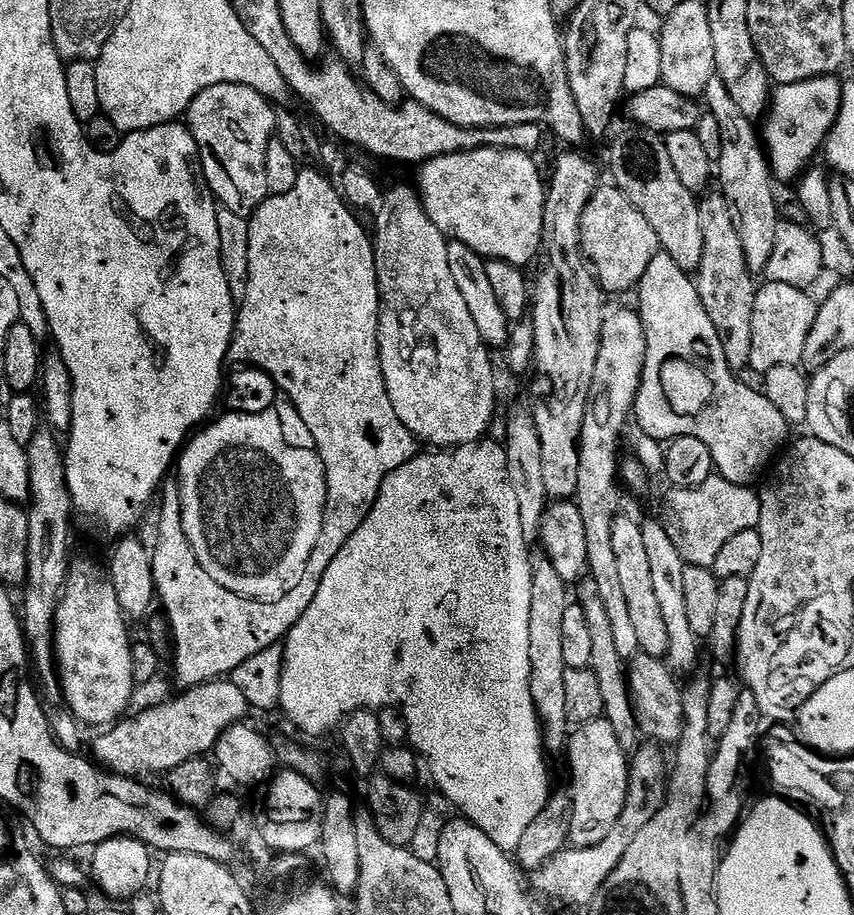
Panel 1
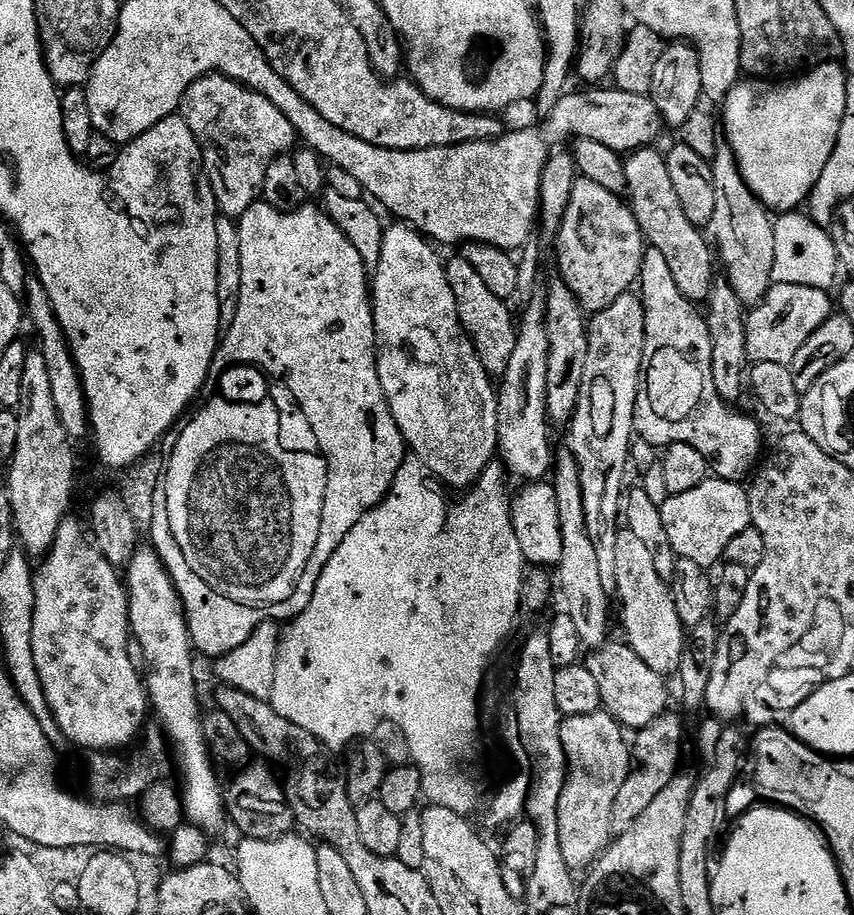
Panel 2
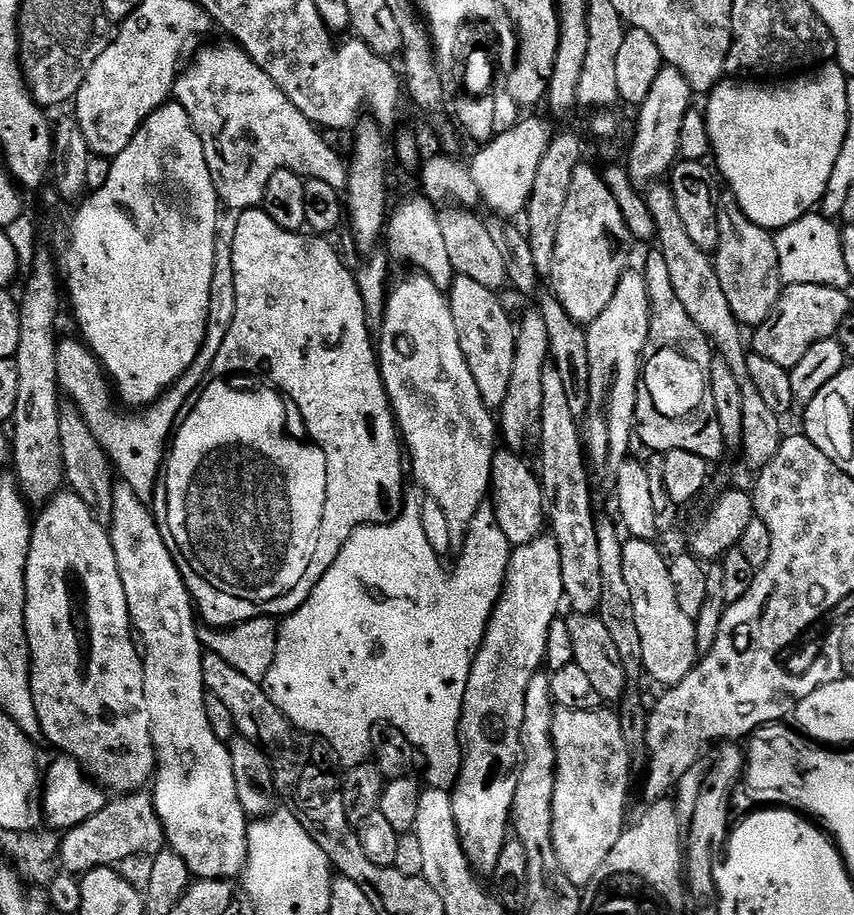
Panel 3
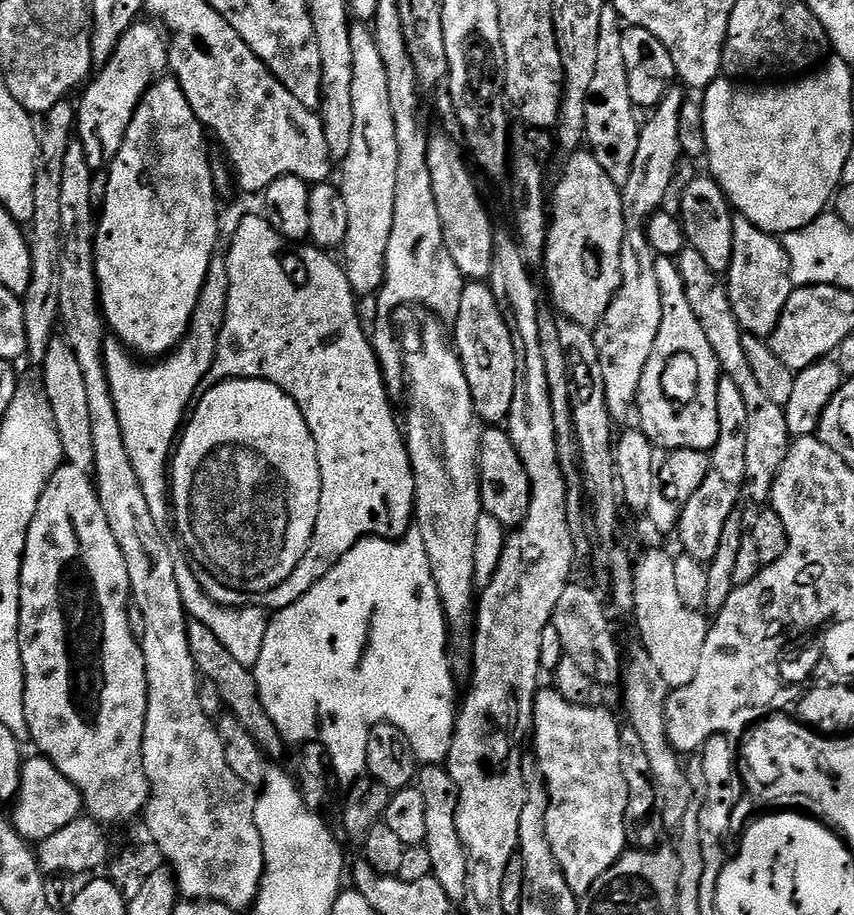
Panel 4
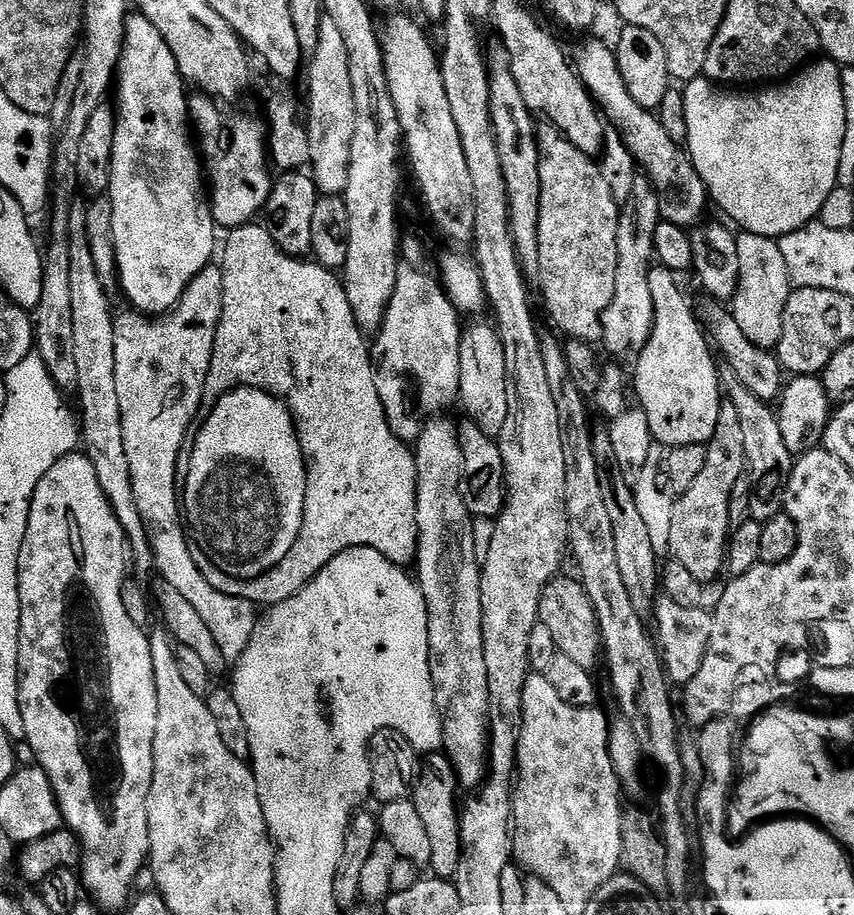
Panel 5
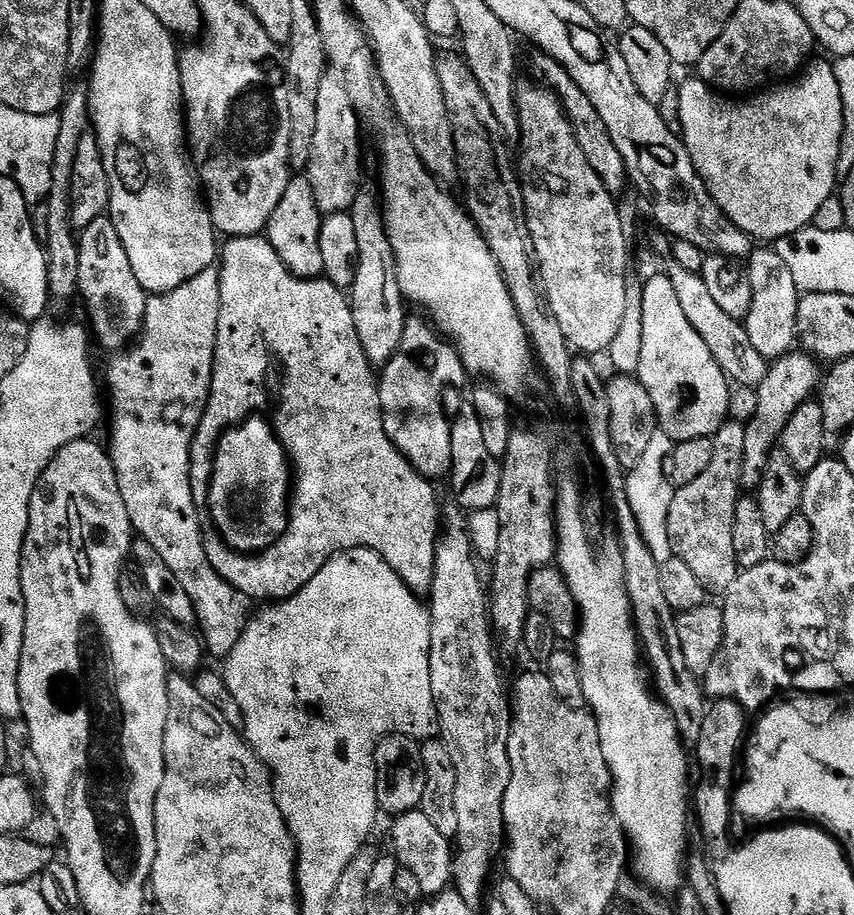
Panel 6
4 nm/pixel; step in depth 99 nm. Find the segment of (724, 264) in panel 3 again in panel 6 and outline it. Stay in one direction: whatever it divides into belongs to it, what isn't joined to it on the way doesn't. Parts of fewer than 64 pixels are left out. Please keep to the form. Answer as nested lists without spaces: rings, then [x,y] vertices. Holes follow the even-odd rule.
[[[757,247],[747,257],[746,267],[750,274],[750,287],[754,290],[754,302],[750,302],[750,314],[742,321],[744,329],[746,334],[750,334],[750,343],[754,345],[754,350],[758,350],[762,358],[769,362],[779,360],[797,347],[796,327],[802,293],[795,285],[789,267],[776,253],[775,247]]]

